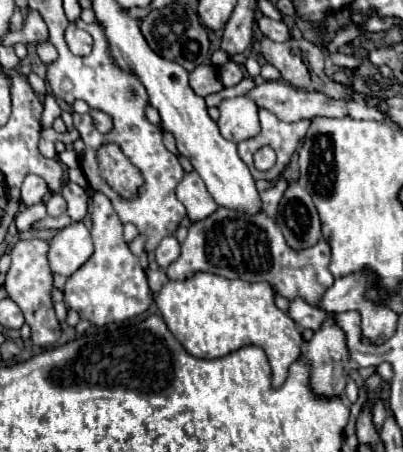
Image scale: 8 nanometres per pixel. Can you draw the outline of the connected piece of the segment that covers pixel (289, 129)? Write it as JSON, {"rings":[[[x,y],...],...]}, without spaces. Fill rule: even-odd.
{"rings":[[[259,109],[259,119],[261,119],[261,133],[253,139],[239,143],[239,157],[251,169],[253,179],[273,181],[283,173],[287,161],[291,159],[293,151],[299,145],[299,139],[305,137],[309,121],[303,119],[301,123],[283,123],[271,111],[265,111],[265,109]],[[265,145],[269,145],[277,153],[277,163],[269,171],[257,171],[253,165],[253,151],[257,151]]]}

